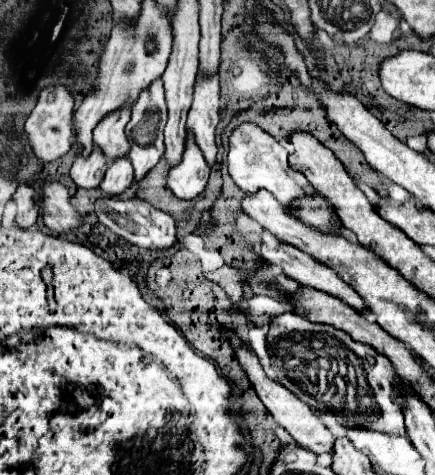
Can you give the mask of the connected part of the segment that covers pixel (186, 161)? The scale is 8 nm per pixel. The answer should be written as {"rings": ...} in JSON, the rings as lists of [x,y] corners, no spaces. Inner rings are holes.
{"rings":[[[186,132],[184,156],[176,168],[170,168],[168,186],[178,198],[194,198],[198,196],[210,176],[208,162],[200,148],[196,148],[196,140],[192,140],[192,132]]]}

